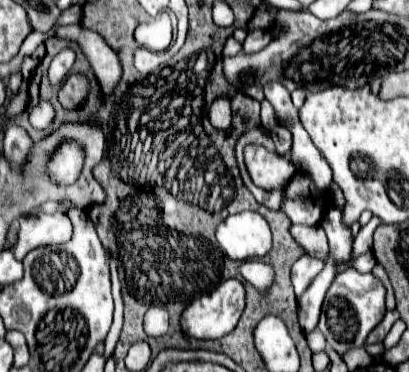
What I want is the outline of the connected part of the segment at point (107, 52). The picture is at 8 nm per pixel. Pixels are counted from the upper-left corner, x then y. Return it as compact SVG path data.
M80 24L62 26L56 32L56 36L78 44L78 48L86 56L88 64L92 66L98 82L102 84L104 96L110 96L114 92L114 88L118 86L118 82L120 82L122 66L120 66L118 54L108 46L108 42L98 32L86 30Z

